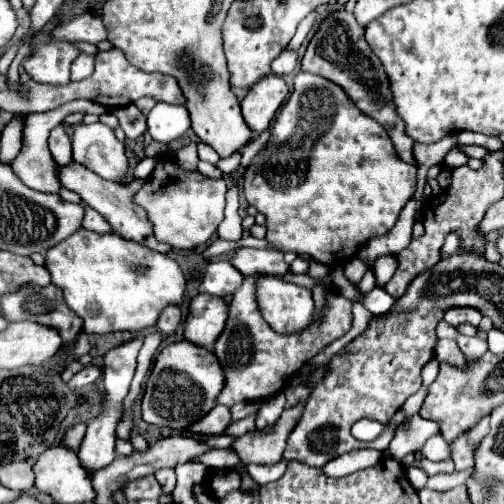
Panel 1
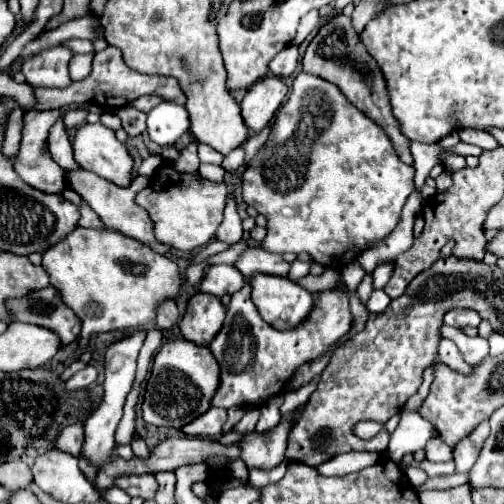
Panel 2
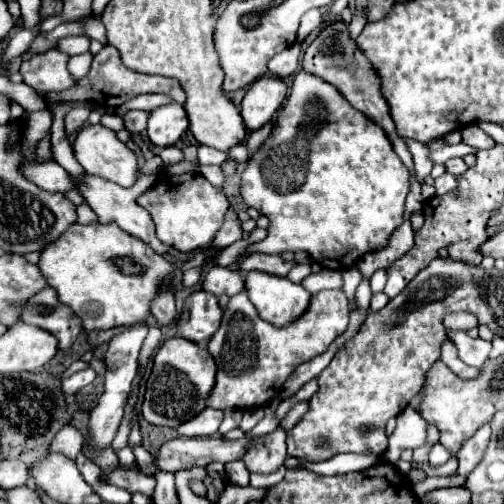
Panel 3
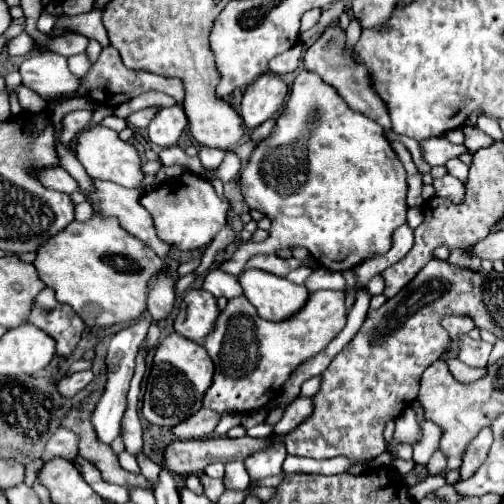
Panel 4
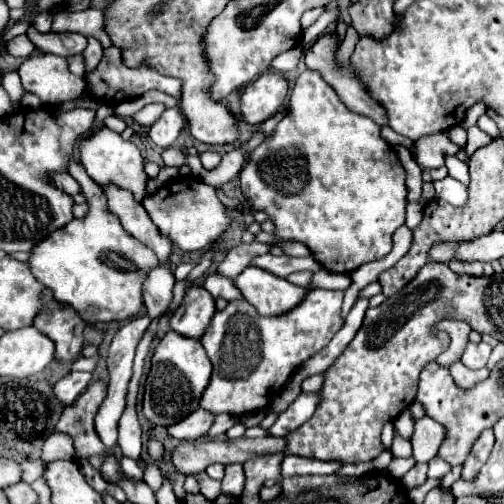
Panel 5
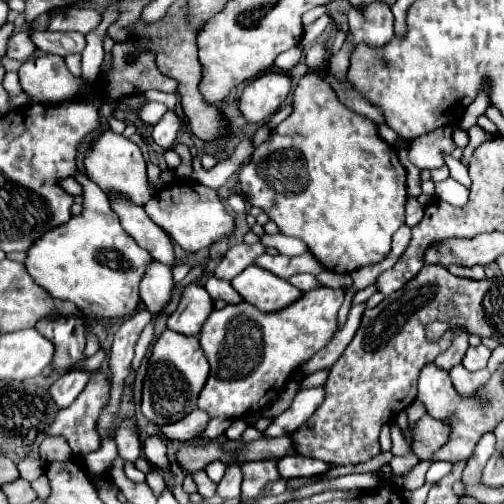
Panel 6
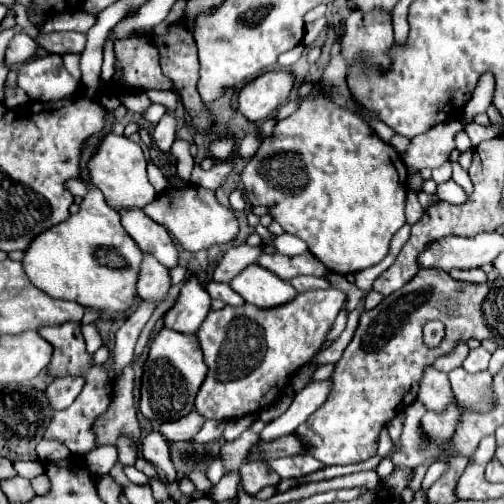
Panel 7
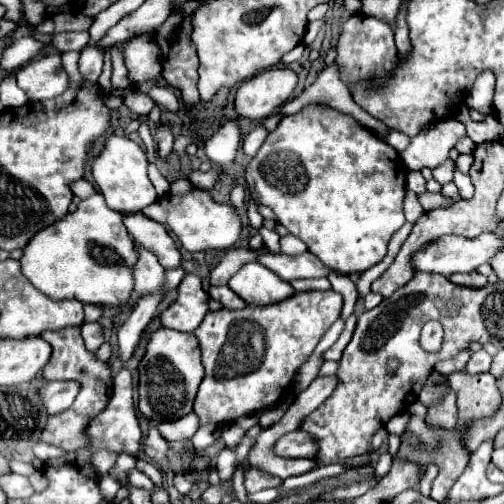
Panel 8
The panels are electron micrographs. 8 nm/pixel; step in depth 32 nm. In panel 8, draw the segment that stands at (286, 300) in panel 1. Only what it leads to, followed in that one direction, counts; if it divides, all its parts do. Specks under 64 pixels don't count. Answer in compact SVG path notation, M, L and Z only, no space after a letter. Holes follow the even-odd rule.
M258 260L244 264L230 280L228 288L234 290L246 304L264 306L290 298L294 288L292 284L280 280L272 270L264 268Z

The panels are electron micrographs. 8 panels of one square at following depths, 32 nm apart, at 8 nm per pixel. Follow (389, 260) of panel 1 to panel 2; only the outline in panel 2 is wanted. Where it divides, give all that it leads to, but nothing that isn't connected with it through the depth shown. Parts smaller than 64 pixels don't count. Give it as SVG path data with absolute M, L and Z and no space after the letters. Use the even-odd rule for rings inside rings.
M380 264L380 268L376 268L376 272L372 272L374 290L382 290L386 286L390 274L392 274L392 264Z

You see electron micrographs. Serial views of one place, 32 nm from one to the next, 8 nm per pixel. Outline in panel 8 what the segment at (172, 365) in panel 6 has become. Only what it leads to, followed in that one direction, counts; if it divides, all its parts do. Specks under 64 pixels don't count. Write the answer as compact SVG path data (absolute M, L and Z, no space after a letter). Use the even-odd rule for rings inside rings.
M158 328L148 334L144 358L138 364L140 384L138 384L138 408L146 418L156 422L178 420L192 412L192 402L196 398L198 386L204 378L204 368L200 362L200 348L194 334L176 332L170 328Z

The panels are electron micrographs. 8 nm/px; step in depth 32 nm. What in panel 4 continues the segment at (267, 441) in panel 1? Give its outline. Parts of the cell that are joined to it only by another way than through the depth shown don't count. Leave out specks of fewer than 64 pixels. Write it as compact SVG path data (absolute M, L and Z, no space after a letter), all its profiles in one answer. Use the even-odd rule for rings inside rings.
M272 436L276 444L264 452L256 452L244 460L246 472L250 474L250 490L256 488L256 482L268 476L276 476L282 472L282 462L286 458L286 448L282 444L282 436Z

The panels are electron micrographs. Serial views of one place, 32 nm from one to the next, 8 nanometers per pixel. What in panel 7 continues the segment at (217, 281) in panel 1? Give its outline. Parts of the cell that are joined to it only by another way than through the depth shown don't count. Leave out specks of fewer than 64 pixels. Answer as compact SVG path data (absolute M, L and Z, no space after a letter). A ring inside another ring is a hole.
M210 282L210 284L206 286L206 290L208 290L210 298L214 298L214 300L222 300L226 306L242 306L242 304L244 304L244 300L242 300L242 298L228 286L228 284Z

